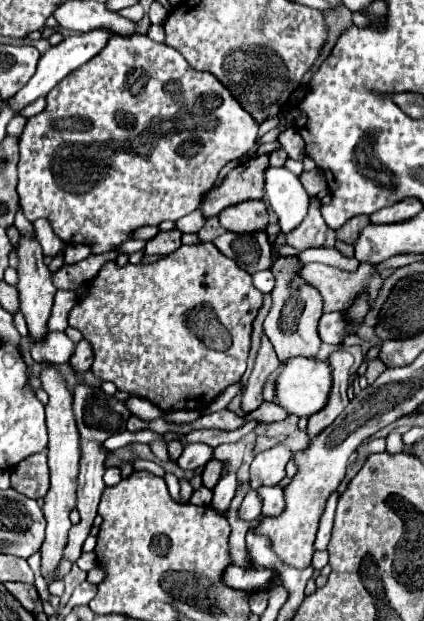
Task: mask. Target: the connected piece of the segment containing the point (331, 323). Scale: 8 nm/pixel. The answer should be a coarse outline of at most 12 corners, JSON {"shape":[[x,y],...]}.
{"shape":[[322,314],[320,340],[342,344],[342,314]]}

